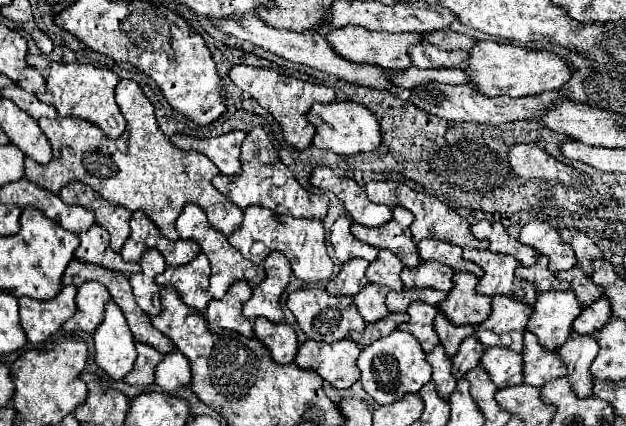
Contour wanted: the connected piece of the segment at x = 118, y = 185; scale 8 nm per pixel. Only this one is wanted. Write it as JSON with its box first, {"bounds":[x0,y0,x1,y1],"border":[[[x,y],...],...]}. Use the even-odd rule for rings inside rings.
{"bounds":[25,81,243,241],"border":[[[119,81],[117,105],[127,121],[127,127],[119,139],[105,137],[99,127],[85,123],[83,119],[39,119],[37,123],[53,147],[53,159],[49,165],[39,165],[33,159],[25,157],[25,177],[55,195],[67,183],[81,181],[95,189],[111,205],[121,205],[131,213],[139,209],[145,211],[145,215],[169,241],[177,239],[175,219],[181,215],[183,205],[187,203],[199,205],[207,213],[209,225],[225,233],[227,237],[237,231],[243,219],[243,211],[211,185],[211,179],[219,173],[217,167],[201,153],[179,151],[161,133],[161,129],[157,127],[153,105],[135,81]]]}

